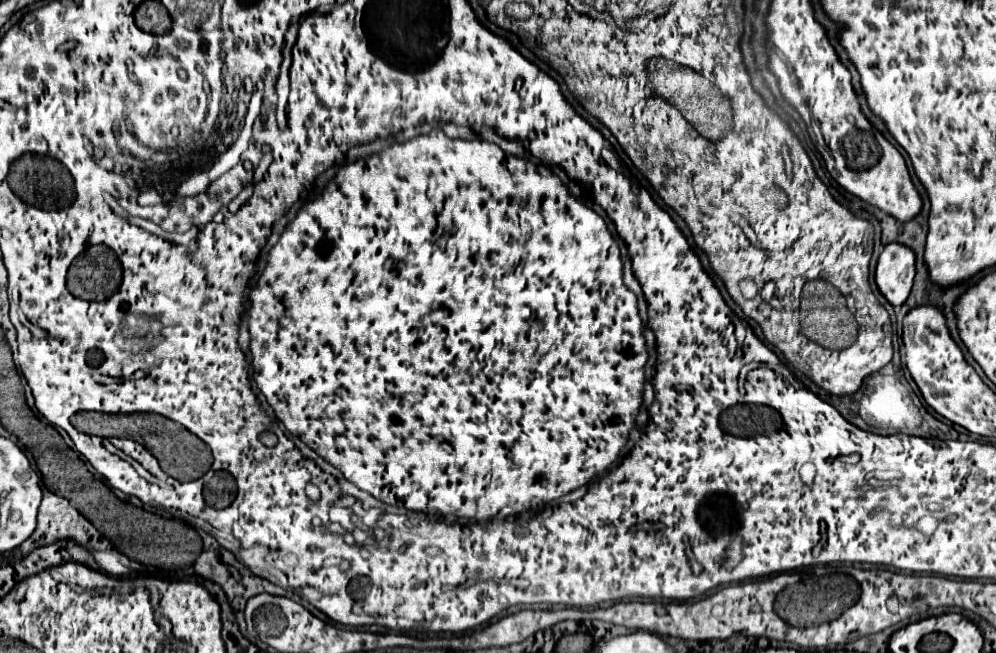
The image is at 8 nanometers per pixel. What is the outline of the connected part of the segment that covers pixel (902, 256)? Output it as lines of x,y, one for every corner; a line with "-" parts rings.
902,243
884,247
876,267
876,285
890,305
900,307
912,289
914,279
914,253

